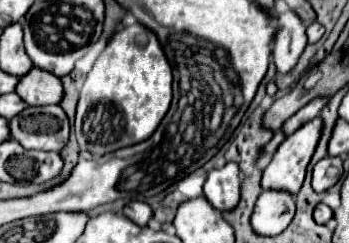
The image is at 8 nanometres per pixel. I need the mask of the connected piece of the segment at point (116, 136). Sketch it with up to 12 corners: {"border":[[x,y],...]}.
{"border":[[117,31],[81,87],[93,159],[153,135],[172,101],[157,35]]}

